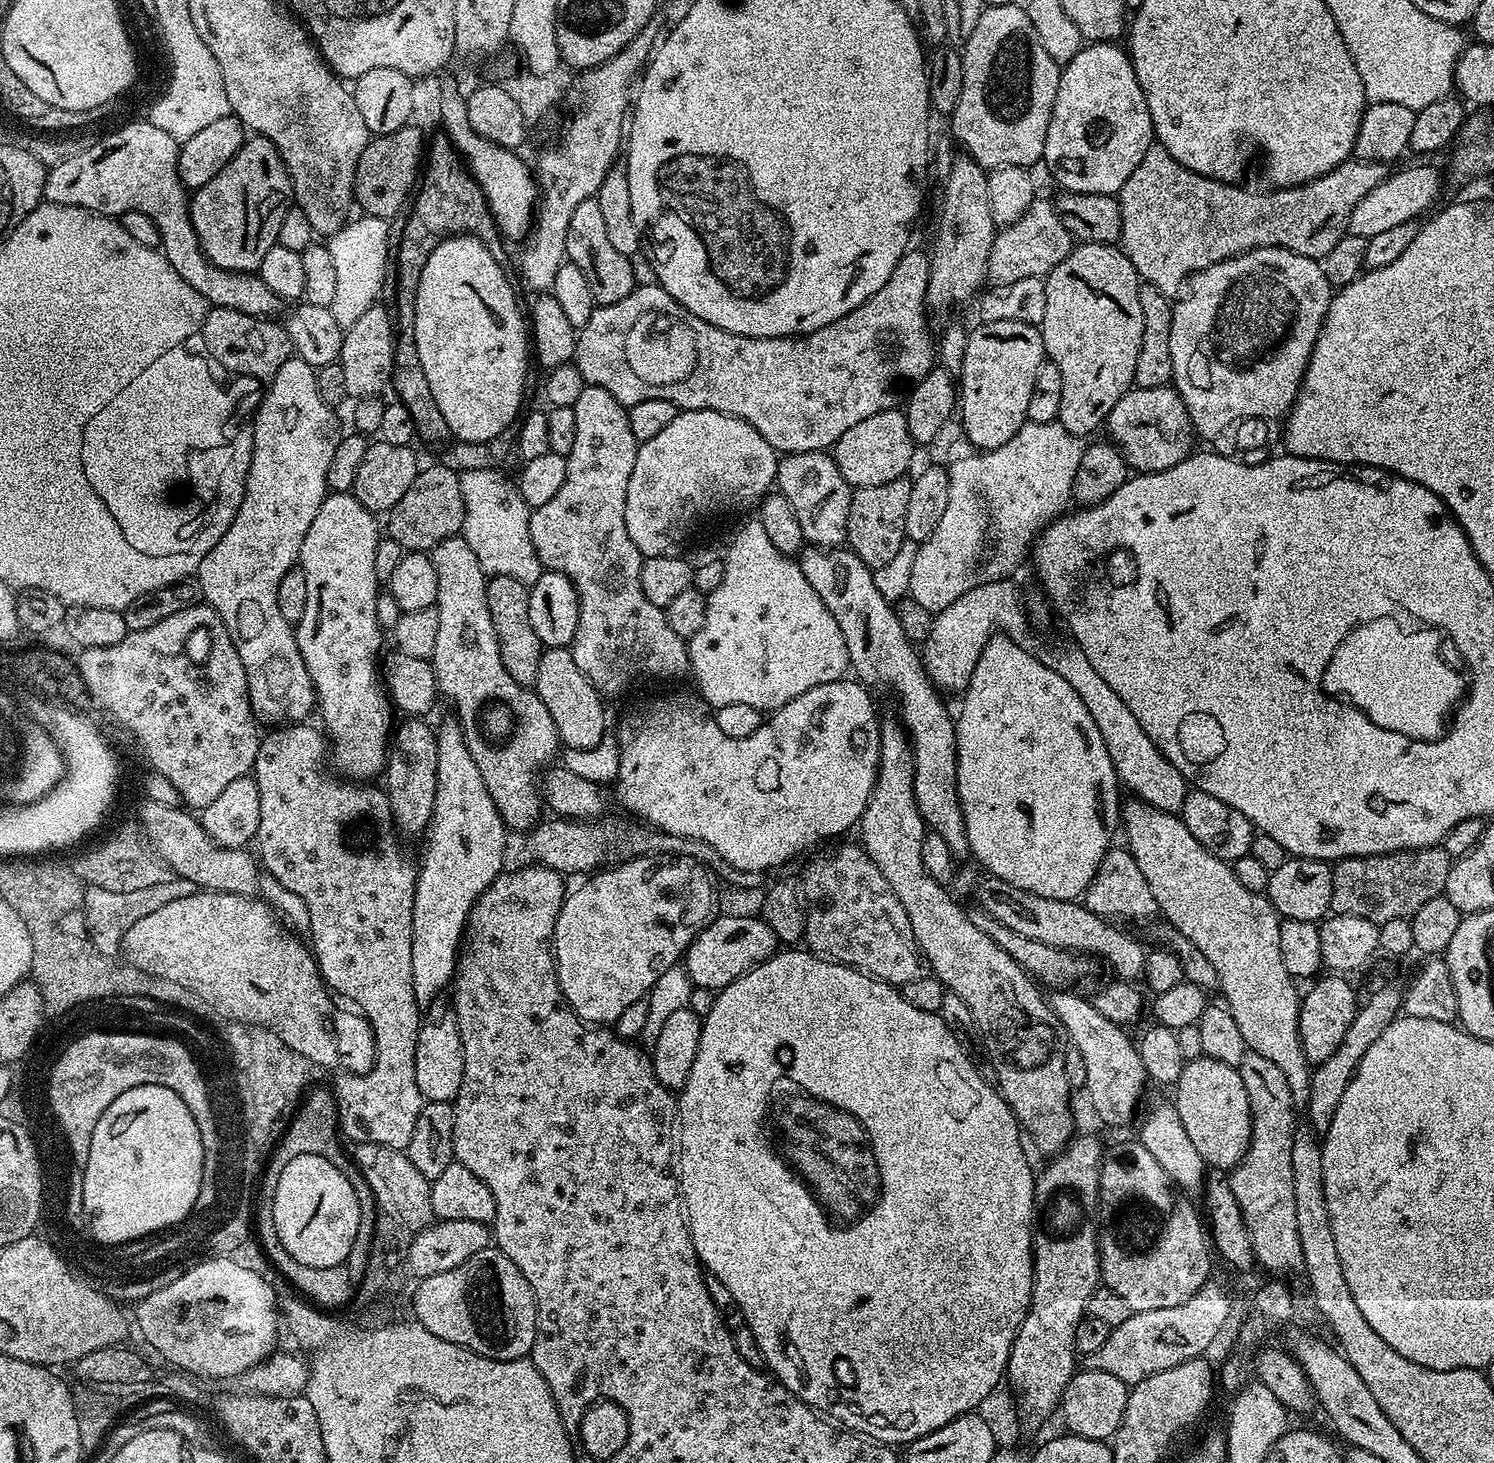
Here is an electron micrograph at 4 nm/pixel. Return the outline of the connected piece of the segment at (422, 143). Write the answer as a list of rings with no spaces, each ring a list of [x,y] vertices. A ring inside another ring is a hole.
[[[405,126],[385,136],[372,136],[366,150],[362,150],[354,170],[352,194],[363,215],[391,221],[392,216],[399,217],[405,211],[417,187],[426,156],[426,136],[424,138],[418,129],[412,127]]]

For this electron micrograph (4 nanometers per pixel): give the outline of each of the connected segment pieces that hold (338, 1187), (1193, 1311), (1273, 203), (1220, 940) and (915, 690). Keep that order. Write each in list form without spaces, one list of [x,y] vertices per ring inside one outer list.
[[[298,1154],[294,1158],[290,1158],[290,1162],[286,1162],[286,1170],[282,1170],[282,1178],[278,1178],[278,1190],[274,1190],[274,1230],[278,1230],[278,1238],[282,1242],[286,1254],[290,1254],[290,1258],[294,1258],[302,1266],[311,1268],[333,1268],[345,1263],[350,1254],[350,1246],[354,1246],[354,1238],[358,1234],[359,1217],[358,1197],[354,1194],[354,1186],[350,1186],[343,1168],[334,1166],[327,1158],[318,1154]]]
[[[1209,1278],[1189,1300],[1178,1306],[1133,1312],[1130,1318],[1126,1318],[1126,1322],[1122,1322],[1122,1326],[1114,1326],[1110,1330],[1110,1338],[1106,1338],[1106,1343],[1099,1350],[1083,1357],[1082,1364],[1090,1370],[1102,1370],[1102,1374],[1114,1374],[1118,1382],[1131,1386],[1142,1382],[1142,1378],[1150,1378],[1150,1374],[1158,1374],[1158,1370],[1170,1370],[1170,1366],[1203,1357],[1204,1351],[1219,1338],[1220,1331],[1227,1326],[1231,1316],[1232,1300],[1228,1297],[1227,1286],[1219,1284],[1216,1278]]]
[[[1153,142],[1150,150],[1146,150],[1146,158],[1138,162],[1138,170],[1126,178],[1118,193],[1122,214],[1118,244],[1130,258],[1141,281],[1158,286],[1158,290],[1169,298],[1175,297],[1195,272],[1255,248],[1285,248],[1319,261],[1331,250],[1334,242],[1338,242],[1338,238],[1345,236],[1354,206],[1358,206],[1358,202],[1362,202],[1362,198],[1366,198],[1366,194],[1370,194],[1370,190],[1374,190],[1374,186],[1378,186],[1389,172],[1389,165],[1349,158],[1326,175],[1305,184],[1268,190],[1272,192],[1251,192],[1248,188],[1240,188],[1239,183],[1227,184],[1194,174],[1194,170],[1186,170],[1186,166],[1182,166],[1182,162],[1173,158],[1159,142]]]
[[[1129,799],[1122,808],[1122,829],[1128,852],[1138,862],[1138,870],[1150,885],[1154,893],[1154,902],[1159,915],[1167,923],[1173,924],[1182,935],[1190,938],[1206,958],[1214,965],[1214,974],[1218,974],[1219,991],[1224,991],[1223,1003],[1234,1014],[1234,1022],[1242,1030],[1242,1038],[1246,1038],[1249,1052],[1262,1054],[1262,1058],[1274,1062],[1278,1070],[1286,1077],[1286,1086],[1290,1086],[1292,1102],[1297,1106],[1308,1103],[1311,1090],[1313,1065],[1309,1064],[1302,1050],[1300,1041],[1300,1001],[1301,993],[1296,993],[1294,978],[1286,970],[1282,962],[1282,946],[1278,946],[1280,921],[1282,919],[1276,908],[1268,901],[1264,892],[1246,890],[1236,877],[1235,867],[1229,861],[1218,858],[1206,850],[1186,830],[1179,815],[1175,812],[1163,812],[1154,806],[1145,804],[1143,800]]]
[[[808,546],[799,553],[798,563],[802,574],[806,574],[806,582],[810,582],[810,586],[814,590],[814,594],[818,594],[818,598],[822,598],[822,602],[826,602],[826,610],[830,610],[830,614],[834,614],[834,622],[838,622],[838,630],[842,630],[842,638],[846,638],[846,650],[848,651],[848,662],[851,671],[854,673],[855,679],[859,680],[865,688],[880,692],[893,692],[896,695],[896,700],[900,703],[900,713],[898,719],[904,726],[905,732],[908,734],[908,742],[912,746],[912,758],[914,760],[914,802],[918,802],[918,810],[922,814],[925,825],[931,831],[942,834],[946,846],[950,846],[952,855],[957,858],[967,857],[969,855],[968,839],[966,838],[966,828],[964,826],[964,819],[962,818],[962,808],[960,806],[960,799],[958,798],[958,782],[956,781],[956,726],[954,723],[953,713],[948,713],[948,708],[943,704],[941,693],[938,691],[931,678],[926,674],[924,665],[922,663],[921,653],[912,645],[912,640],[908,637],[908,632],[904,629],[904,624],[900,621],[900,616],[895,612],[893,605],[888,599],[880,593],[878,586],[874,586],[874,578],[872,577],[873,569],[866,566],[866,562],[862,562],[862,558],[858,558],[847,547],[841,546],[838,548],[818,548],[815,546]]]

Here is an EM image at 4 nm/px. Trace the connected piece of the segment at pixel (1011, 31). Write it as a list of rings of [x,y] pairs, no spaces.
[[[1019,3],[1017,4],[996,4],[985,7],[984,12],[978,18],[978,26],[974,26],[974,34],[962,46],[964,58],[964,73],[962,74],[962,95],[958,97],[958,106],[950,113],[952,120],[952,136],[961,144],[963,151],[974,158],[985,170],[1001,168],[1002,166],[1022,166],[1031,169],[1032,164],[1039,165],[1044,158],[1044,147],[1046,146],[1046,130],[1050,126],[1050,114],[1054,110],[1054,98],[1058,94],[1058,82],[1060,81],[1061,65],[1046,54],[1042,42],[1038,42],[1038,34],[1034,34],[1034,26],[1030,26],[1028,13],[1024,11]]]

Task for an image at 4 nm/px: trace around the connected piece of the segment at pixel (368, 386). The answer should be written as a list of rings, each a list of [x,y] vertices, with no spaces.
[[[376,303],[354,322],[354,326],[344,333],[341,354],[338,363],[344,371],[348,396],[380,396],[383,388],[392,378],[392,360],[395,358],[397,333],[394,331],[394,316],[383,308],[383,303]]]

